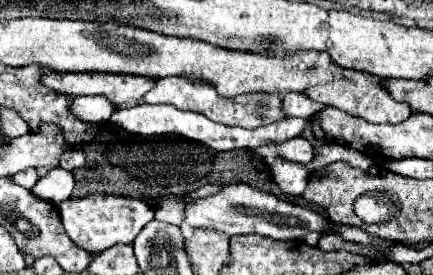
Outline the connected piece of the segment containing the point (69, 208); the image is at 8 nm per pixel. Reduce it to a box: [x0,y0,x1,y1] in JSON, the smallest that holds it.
[58,193,154,253]

